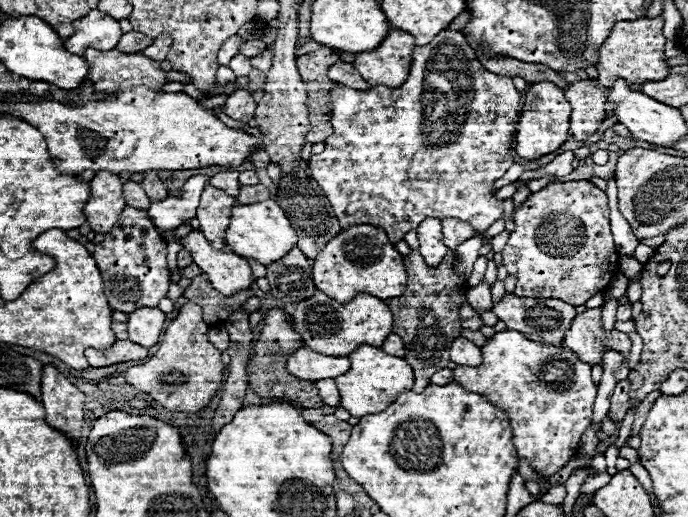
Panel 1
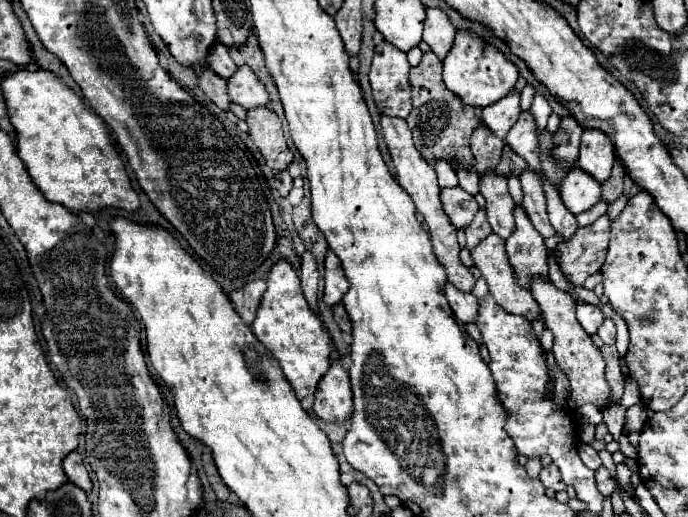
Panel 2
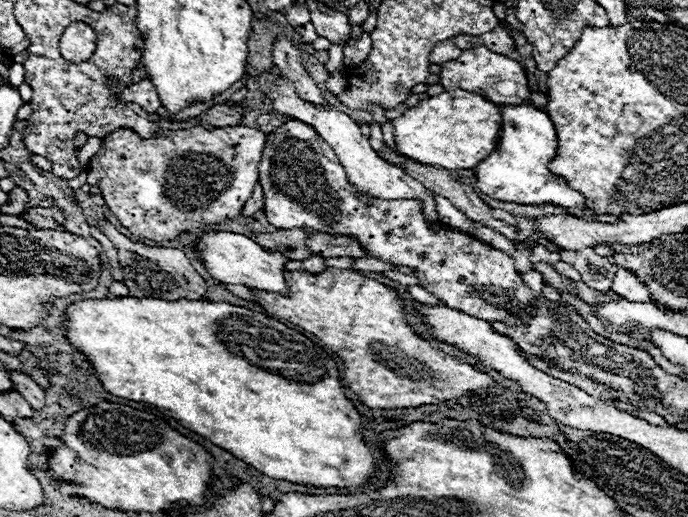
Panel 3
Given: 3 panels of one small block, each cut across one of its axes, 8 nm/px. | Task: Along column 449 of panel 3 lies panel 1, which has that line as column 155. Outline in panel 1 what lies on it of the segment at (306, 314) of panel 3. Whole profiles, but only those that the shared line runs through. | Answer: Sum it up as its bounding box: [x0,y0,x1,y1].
[124,302,224,412]

